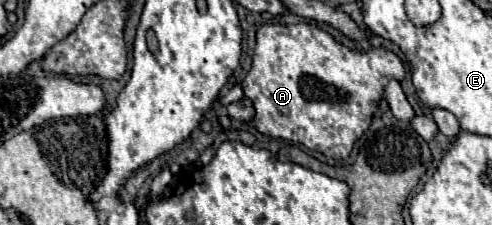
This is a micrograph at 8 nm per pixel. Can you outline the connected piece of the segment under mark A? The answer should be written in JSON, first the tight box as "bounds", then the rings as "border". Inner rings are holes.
{"bounds":[241,24,405,160],"border":[[[265,24],[257,30],[253,64],[241,82],[241,88],[243,96],[253,102],[255,116],[251,118],[251,126],[255,126],[255,130],[265,136],[299,142],[309,150],[343,160],[351,154],[355,140],[369,128],[377,102],[383,96],[383,84],[387,84],[389,78],[401,80],[403,76],[405,68],[399,56],[393,56],[383,48],[371,48],[361,54],[337,44],[327,32],[311,24]]]}

